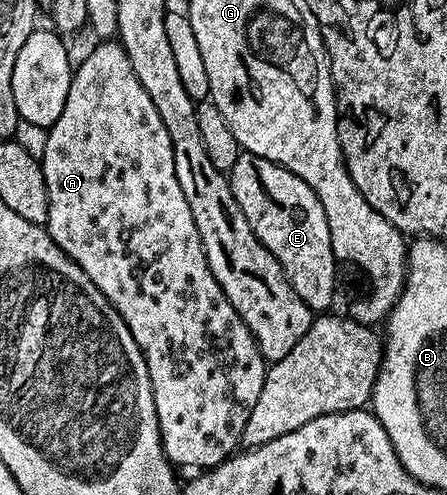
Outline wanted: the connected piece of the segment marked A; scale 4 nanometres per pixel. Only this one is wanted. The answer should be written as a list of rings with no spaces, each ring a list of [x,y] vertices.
[[[111,38],[104,39],[80,64],[78,61],[77,67],[71,73],[65,110],[61,110],[61,118],[57,118],[55,125],[47,129],[45,154],[41,163],[45,190],[49,194],[49,218],[45,225],[47,233],[68,258],[77,262],[77,266],[81,266],[85,274],[89,274],[93,286],[97,286],[97,290],[101,290],[105,298],[109,298],[109,302],[121,314],[125,326],[129,326],[129,334],[133,334],[145,358],[145,366],[149,370],[163,452],[172,465],[180,469],[181,467],[195,468],[191,470],[216,468],[240,447],[245,422],[249,422],[249,410],[253,410],[257,397],[261,395],[261,386],[265,382],[268,365],[263,355],[259,353],[253,334],[245,326],[237,310],[233,310],[229,298],[225,298],[225,290],[221,290],[217,278],[213,278],[213,270],[209,270],[201,234],[197,230],[197,222],[193,222],[193,210],[189,210],[189,202],[185,202],[185,190],[181,190],[181,182],[177,182],[177,166],[173,162],[173,142],[169,138],[169,130],[165,130],[165,122],[161,122],[161,114],[157,114],[157,106],[153,106],[153,98],[145,94],[145,86],[141,86],[137,74],[133,74],[129,54],[125,54],[122,44]]]

